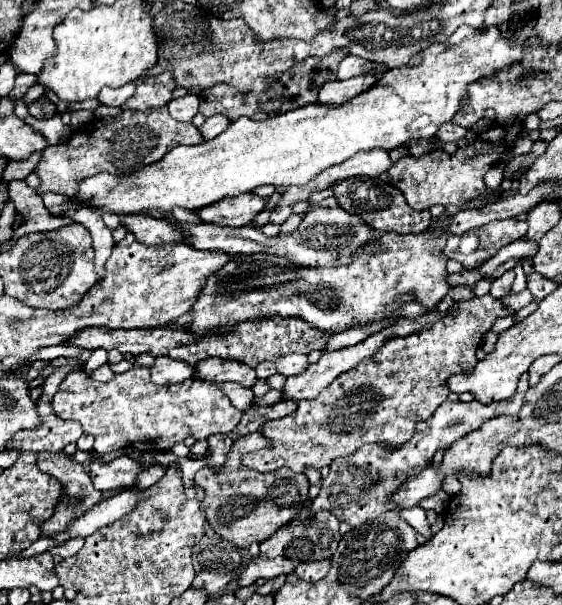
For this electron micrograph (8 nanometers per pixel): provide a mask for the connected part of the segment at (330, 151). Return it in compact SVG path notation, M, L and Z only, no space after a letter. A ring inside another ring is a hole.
M461 25L445 43L435 43L414 55L407 65L389 69L383 73L377 85L359 93L347 105L305 105L283 115L277 115L267 121L253 121L249 117L239 117L233 121L219 137L211 141L203 141L191 147L175 147L157 163L151 163L131 175L115 177L109 173L99 173L85 179L79 187L77 201L81 205L89 205L95 209L111 211L117 215L133 215L147 211L171 211L173 207L183 209L201 209L205 205L217 203L223 197L235 197L241 193L249 193L259 185L275 185L275 187L291 187L305 185L323 169L343 163L357 151L369 149L385 149L391 151L409 139L431 139L437 129L451 121L459 111L461 103L467 99L467 87L483 77L493 75L505 67L511 67L521 61L525 49L529 47L529 39L523 43L509 45L501 29L497 25L473 29L469 25Z

